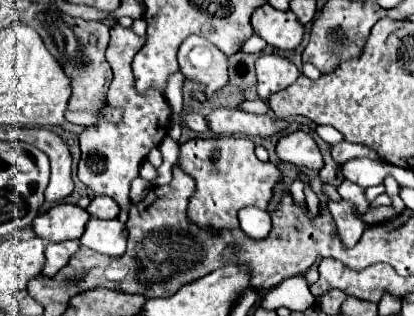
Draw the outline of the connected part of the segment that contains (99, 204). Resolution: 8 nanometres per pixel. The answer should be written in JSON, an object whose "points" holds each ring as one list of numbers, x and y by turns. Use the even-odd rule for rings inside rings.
{"points":[[99,195,89,203,87,213,91,217,97,217,97,219,115,219,119,215,119,205,113,199]]}

